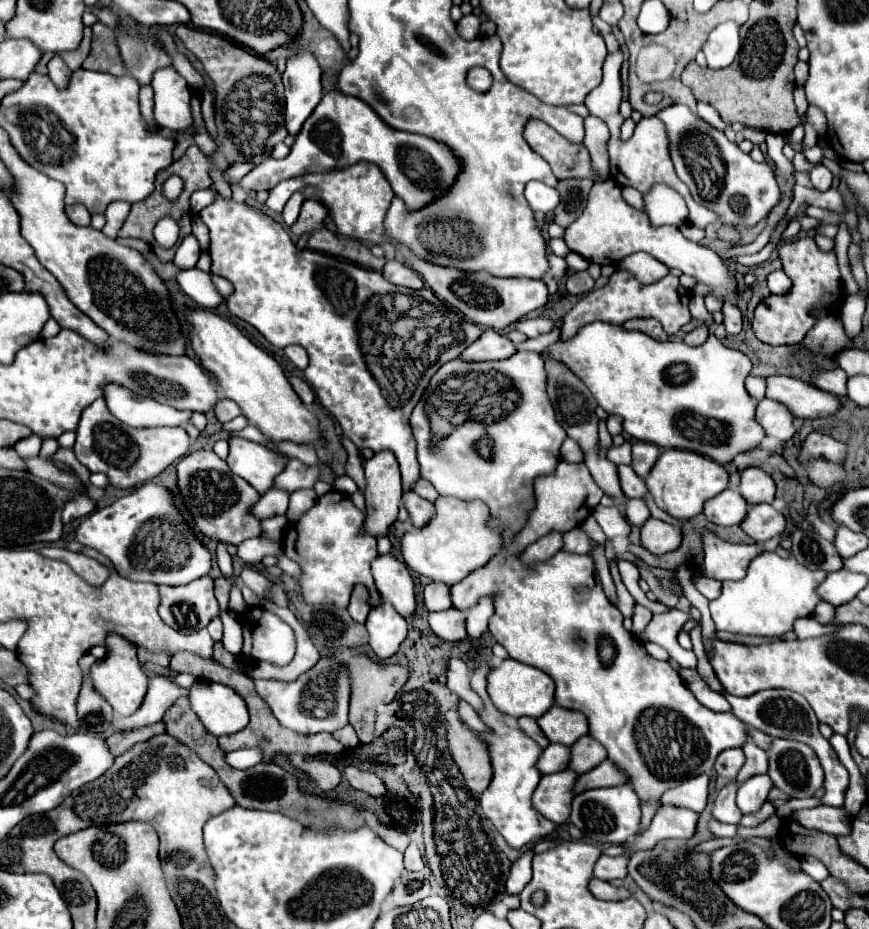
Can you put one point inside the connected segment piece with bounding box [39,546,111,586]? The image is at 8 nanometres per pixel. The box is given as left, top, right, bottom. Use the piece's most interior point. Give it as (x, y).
(89, 569)

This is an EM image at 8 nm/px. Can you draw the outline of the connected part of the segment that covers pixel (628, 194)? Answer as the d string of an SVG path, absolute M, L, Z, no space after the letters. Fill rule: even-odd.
M623 188L623 198L627 204L635 206L637 210L645 210L645 204L643 204L643 194L635 188Z

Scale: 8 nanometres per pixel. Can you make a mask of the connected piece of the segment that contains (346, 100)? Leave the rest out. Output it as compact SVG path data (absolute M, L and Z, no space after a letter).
M331 90L327 94L327 98L323 98L323 102L327 100L327 108L319 108L319 110L313 110L313 114L305 120L301 132L297 134L295 138L295 144L289 152L287 158L283 160L275 160L275 158L269 158L265 162L261 162L259 166L255 166L239 184L241 188L245 190L271 190L273 186L277 186L281 180L289 178L289 176L299 176L299 174L326 172L327 170L341 170L341 168L347 168L359 160L367 160L367 162L373 162L377 164L385 178L389 180L393 192L405 200L405 204L411 208L411 210L417 210L425 204L429 204L431 200L439 198L443 190L447 190L457 172L461 170L459 166L459 160L455 158L455 154L445 148L445 144L433 140L433 138L427 138L427 136L419 136L419 134L407 134L407 132L401 132L401 130L393 130L389 128L379 116L375 110L369 108L367 102L363 102L361 98L355 98L355 96L345 96L343 92L339 90Z

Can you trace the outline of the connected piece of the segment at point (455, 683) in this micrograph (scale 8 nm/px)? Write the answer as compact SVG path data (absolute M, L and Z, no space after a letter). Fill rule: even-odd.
M451 658L449 660L449 672L447 672L447 688L453 690L455 694L459 694L465 702L469 702L477 712L483 710L483 700L479 698L479 694L471 688L469 684L469 668L463 660L459 658Z

